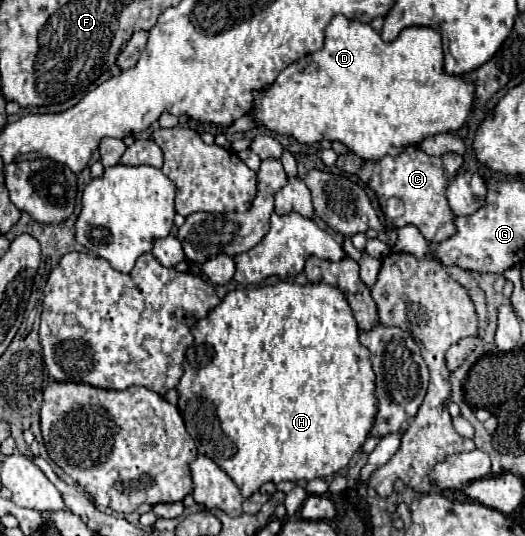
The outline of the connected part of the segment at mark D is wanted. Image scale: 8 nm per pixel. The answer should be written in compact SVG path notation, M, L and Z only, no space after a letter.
M335 16L329 22L329 26L325 28L325 46L323 46L323 50L307 54L299 62L293 62L291 66L287 66L277 76L277 80L267 88L267 92L261 92L261 94L255 92L255 110L253 110L253 114L255 114L255 120L261 126L265 126L265 128L269 128L269 130L273 130L277 134L293 136L297 142L313 144L313 142L321 142L321 138L339 140L351 152L355 152L359 158L363 158L363 160L379 160L385 154L389 154L389 156L401 154L403 148L413 146L413 144L421 144L429 136L457 132L459 128L467 126L467 122L471 120L473 104L475 104L475 90L471 90L471 82L467 82L463 76L453 76L453 74L445 72L445 66L443 66L443 48L441 48L441 34L437 30L431 30L429 26L411 26L411 28L401 30L401 34L393 42L383 42L381 36L379 36L379 32L375 32L369 24L363 24L359 20L349 20L345 16Z

